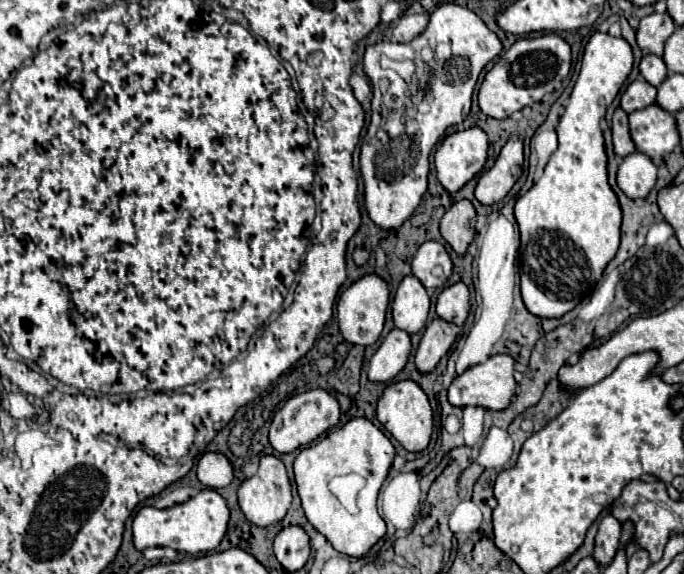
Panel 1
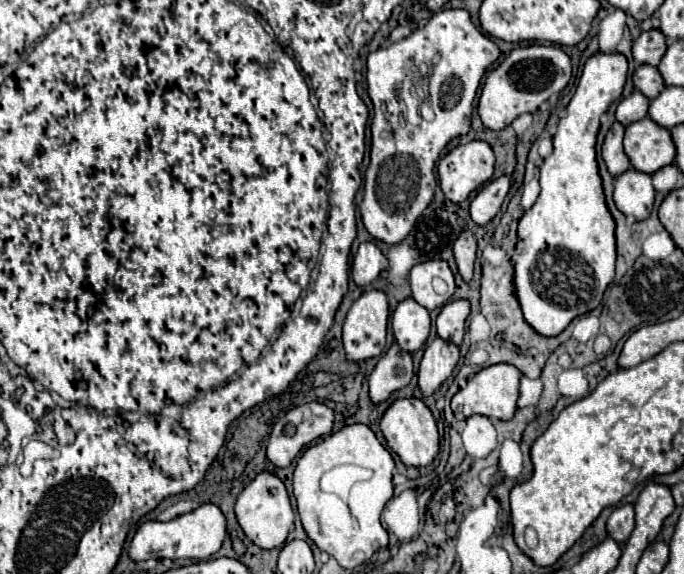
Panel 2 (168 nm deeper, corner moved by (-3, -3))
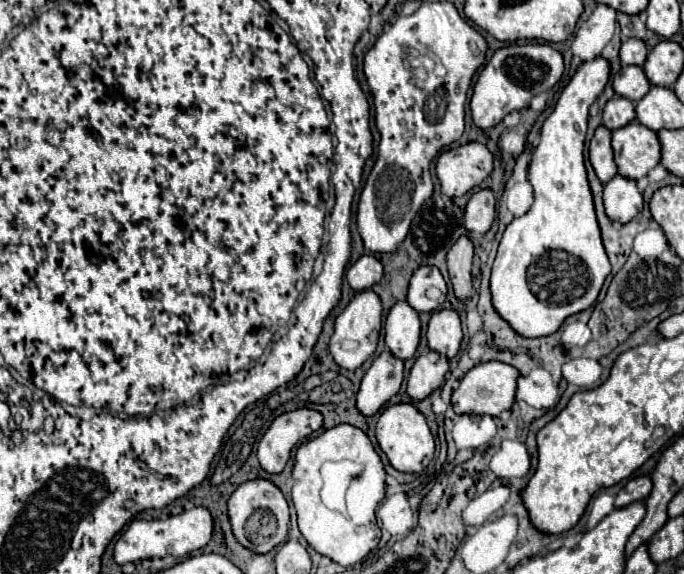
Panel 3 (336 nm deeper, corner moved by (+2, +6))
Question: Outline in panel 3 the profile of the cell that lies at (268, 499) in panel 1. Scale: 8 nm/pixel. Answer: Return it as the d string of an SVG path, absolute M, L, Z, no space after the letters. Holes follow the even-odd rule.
M249 480L249 482L243 482L231 494L231 498L229 498L229 520L231 520L231 526L233 526L233 534L235 534L235 538L239 540L241 546L245 546L247 550L257 552L257 554L267 554L277 544L281 544L287 536L287 530L289 530L289 504L287 504L285 496L281 494L281 490L273 482L269 482L269 480ZM255 510L271 512L277 518L275 528L265 528L263 522L261 522L263 516L253 516Z

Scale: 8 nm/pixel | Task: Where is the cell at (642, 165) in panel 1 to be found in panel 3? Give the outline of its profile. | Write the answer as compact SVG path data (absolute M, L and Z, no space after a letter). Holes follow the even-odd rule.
M617 174L611 182L605 184L603 204L611 222L627 224L643 210L643 196L633 180Z

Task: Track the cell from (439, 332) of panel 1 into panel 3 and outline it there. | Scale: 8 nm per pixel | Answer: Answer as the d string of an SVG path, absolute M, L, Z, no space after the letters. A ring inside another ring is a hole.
M429 352L425 356L419 356L407 380L407 394L411 396L411 400L421 402L433 390L437 390L443 384L447 370L449 370L449 362L441 358L441 354Z

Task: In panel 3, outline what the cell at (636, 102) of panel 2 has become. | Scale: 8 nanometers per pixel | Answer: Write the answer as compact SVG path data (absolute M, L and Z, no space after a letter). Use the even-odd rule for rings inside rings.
M611 98L603 110L603 126L609 130L619 130L633 122L633 102L627 98Z

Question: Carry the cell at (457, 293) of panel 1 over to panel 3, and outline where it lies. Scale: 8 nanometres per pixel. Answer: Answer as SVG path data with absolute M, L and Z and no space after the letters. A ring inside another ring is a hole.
M453 310L433 312L429 326L427 326L429 348L445 356L447 360L451 360L459 352L461 340L463 340L463 334L461 334L461 322L459 322L457 312Z

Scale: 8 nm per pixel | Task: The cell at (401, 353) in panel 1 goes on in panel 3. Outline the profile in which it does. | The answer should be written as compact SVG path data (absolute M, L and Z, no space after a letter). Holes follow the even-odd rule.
M389 350L381 352L361 380L361 388L357 392L357 410L363 416L377 414L399 392L401 380L403 360L395 358Z

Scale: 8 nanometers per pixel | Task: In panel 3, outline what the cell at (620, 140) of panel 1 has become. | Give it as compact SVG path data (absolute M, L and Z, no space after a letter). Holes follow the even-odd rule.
M599 126L591 138L589 162L597 172L601 184L607 184L617 174L617 166L613 162L613 148L611 148L611 130L605 130L605 126Z

